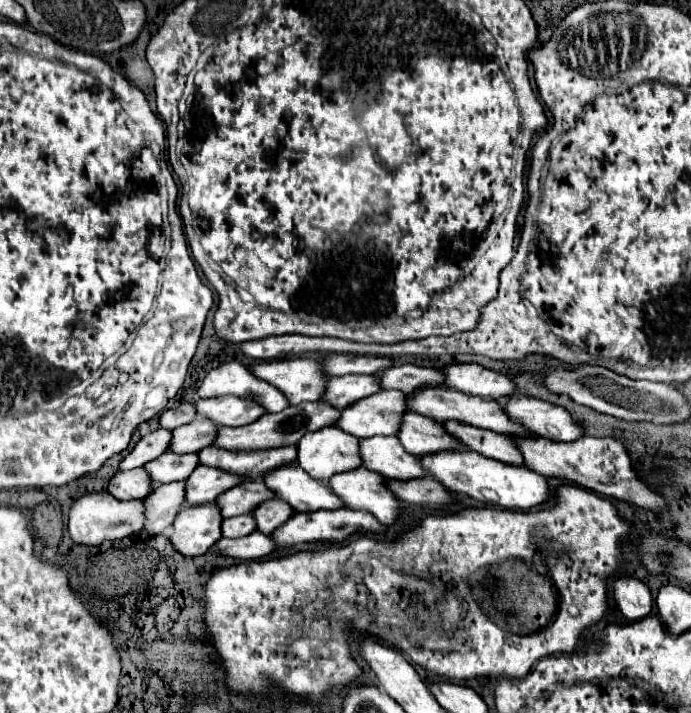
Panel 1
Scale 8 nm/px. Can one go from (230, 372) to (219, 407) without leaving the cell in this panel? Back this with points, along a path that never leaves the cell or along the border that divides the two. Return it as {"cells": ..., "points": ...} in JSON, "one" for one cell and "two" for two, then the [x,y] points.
{"cells":"two","points":[[196,397],[201,399],[210,399],[222,396],[252,398],[252,400],[257,401],[257,403],[261,404],[268,412]]}

